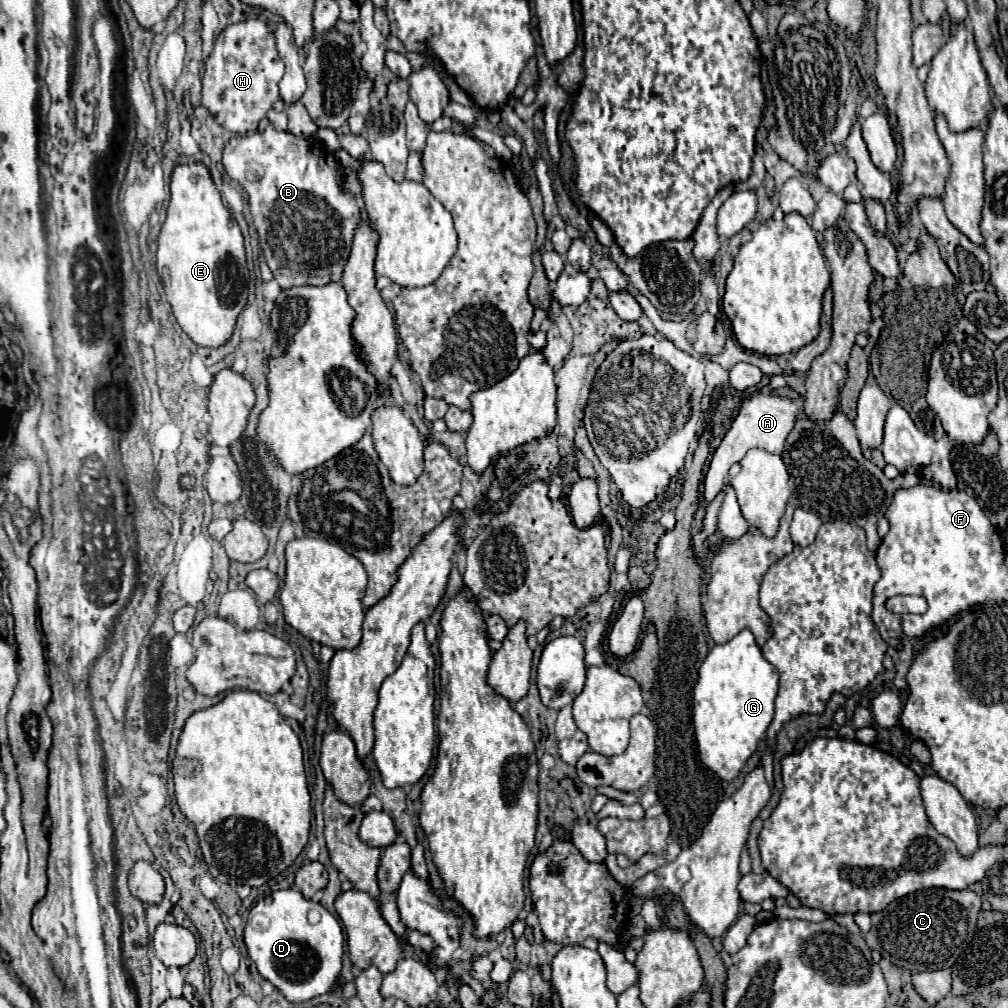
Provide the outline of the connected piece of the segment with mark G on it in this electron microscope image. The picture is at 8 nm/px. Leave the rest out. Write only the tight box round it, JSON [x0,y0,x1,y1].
[692,629,778,781]

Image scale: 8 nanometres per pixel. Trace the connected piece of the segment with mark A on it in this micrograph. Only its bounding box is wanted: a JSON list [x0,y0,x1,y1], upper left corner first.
[704,391,798,503]

